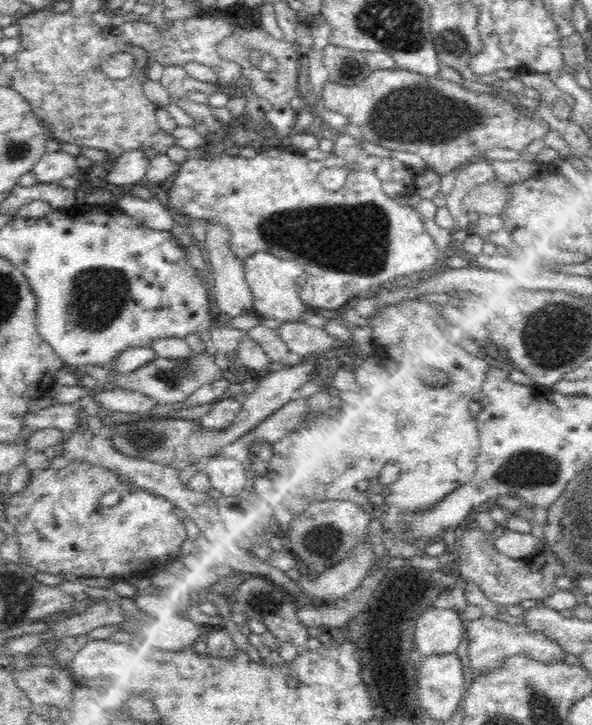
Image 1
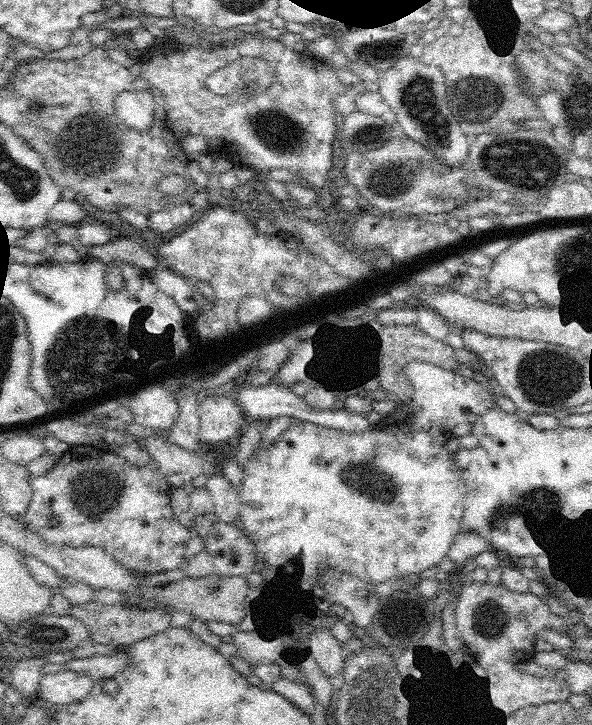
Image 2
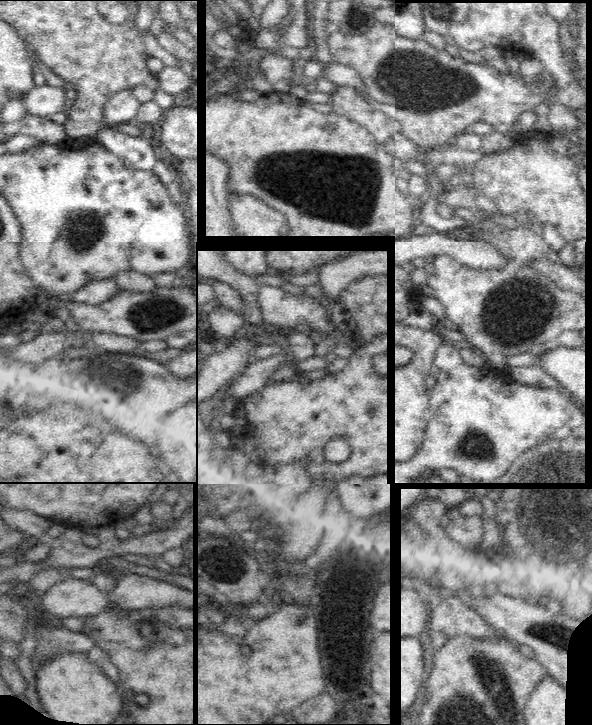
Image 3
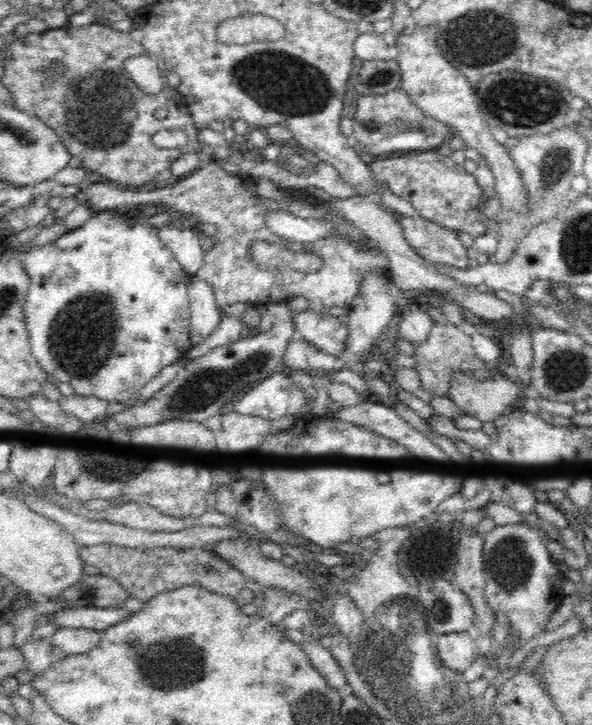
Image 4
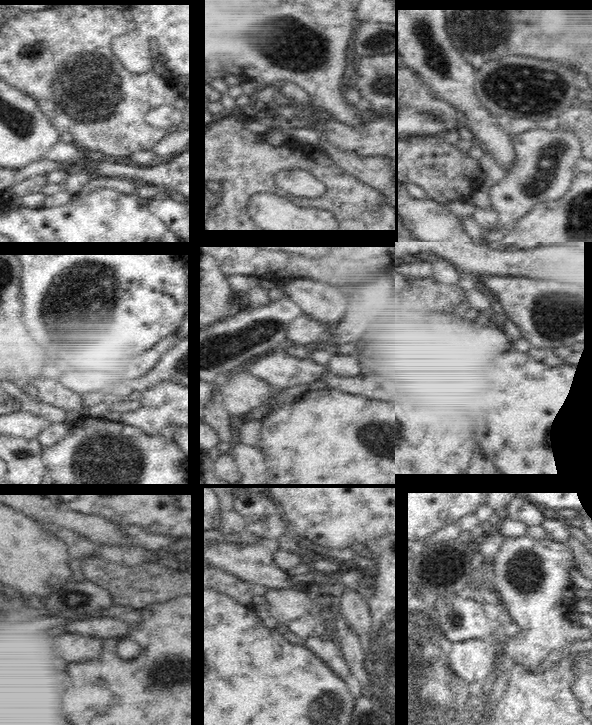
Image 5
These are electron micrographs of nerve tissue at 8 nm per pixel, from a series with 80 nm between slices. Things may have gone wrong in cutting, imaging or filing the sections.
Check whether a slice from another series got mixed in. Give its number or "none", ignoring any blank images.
none

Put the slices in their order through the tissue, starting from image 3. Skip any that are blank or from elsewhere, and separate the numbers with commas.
3, 1, 2, 5, 4

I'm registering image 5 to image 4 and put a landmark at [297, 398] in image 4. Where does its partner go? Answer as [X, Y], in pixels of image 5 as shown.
[303, 366]

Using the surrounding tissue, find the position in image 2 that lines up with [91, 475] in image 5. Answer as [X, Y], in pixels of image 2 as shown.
[82, 504]

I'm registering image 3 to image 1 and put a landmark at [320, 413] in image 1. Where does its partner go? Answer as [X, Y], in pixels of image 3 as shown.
[283, 375]

